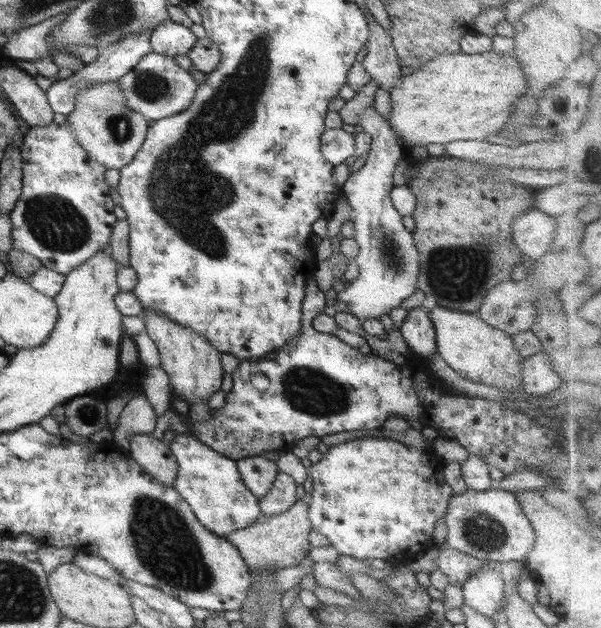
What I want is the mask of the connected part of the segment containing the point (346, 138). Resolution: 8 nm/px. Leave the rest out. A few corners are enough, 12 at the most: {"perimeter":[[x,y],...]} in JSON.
{"perimeter":[[325,129],[321,152],[333,166],[357,152],[355,133]]}

